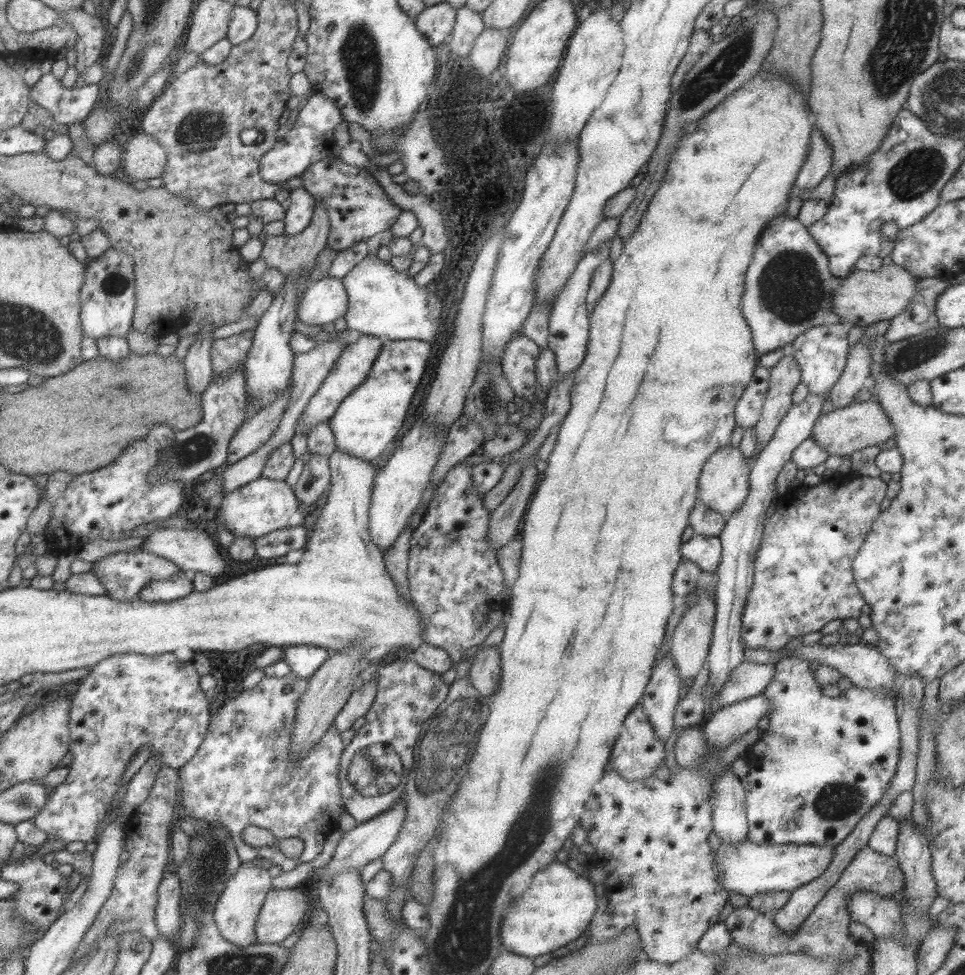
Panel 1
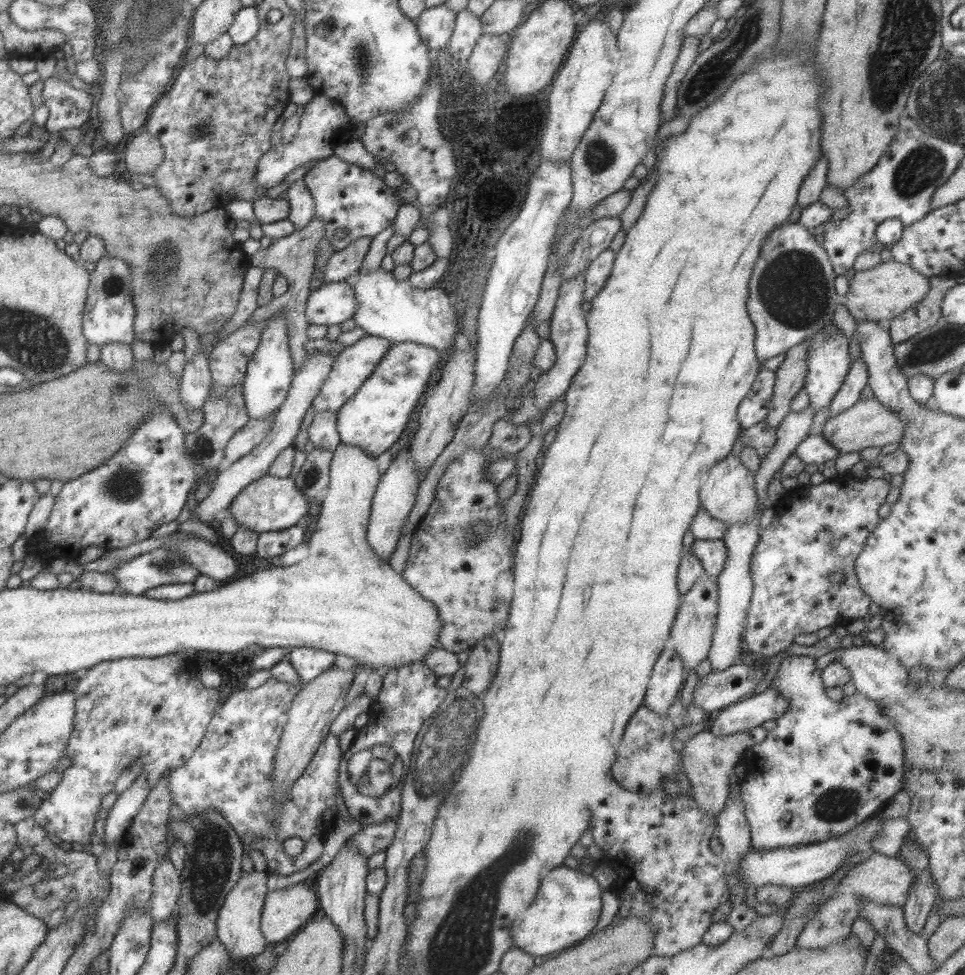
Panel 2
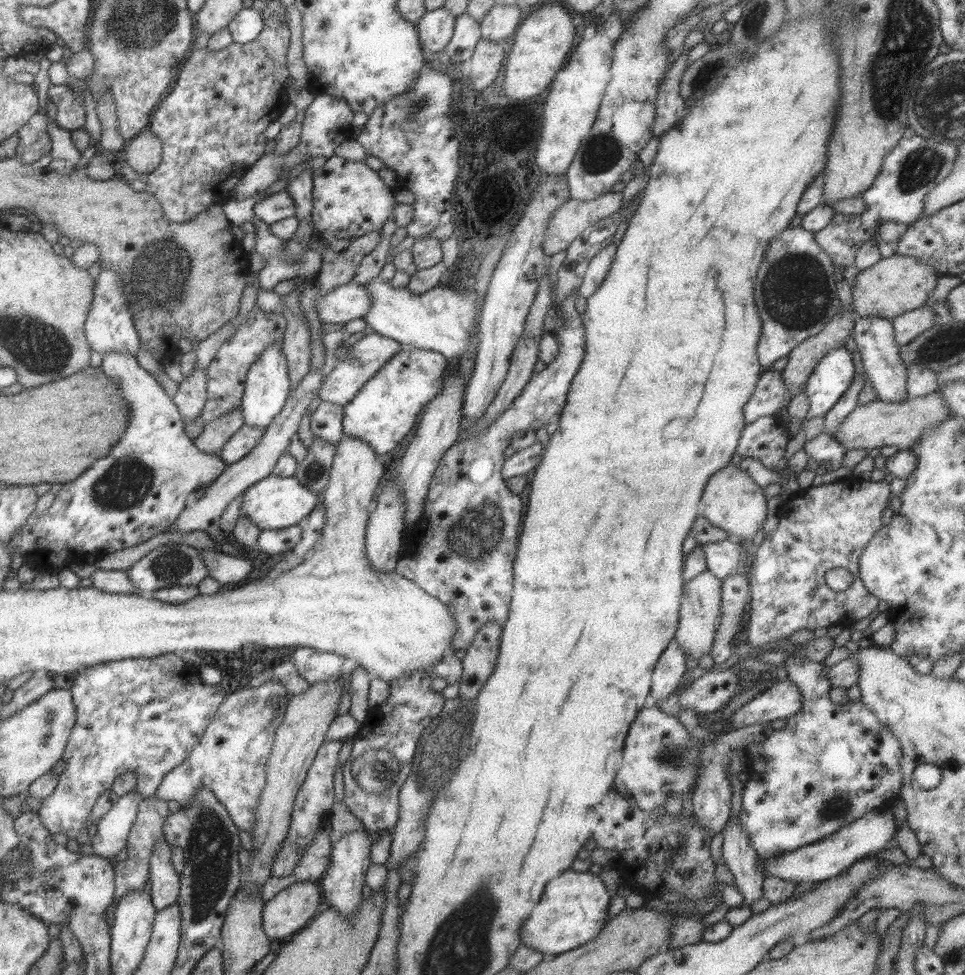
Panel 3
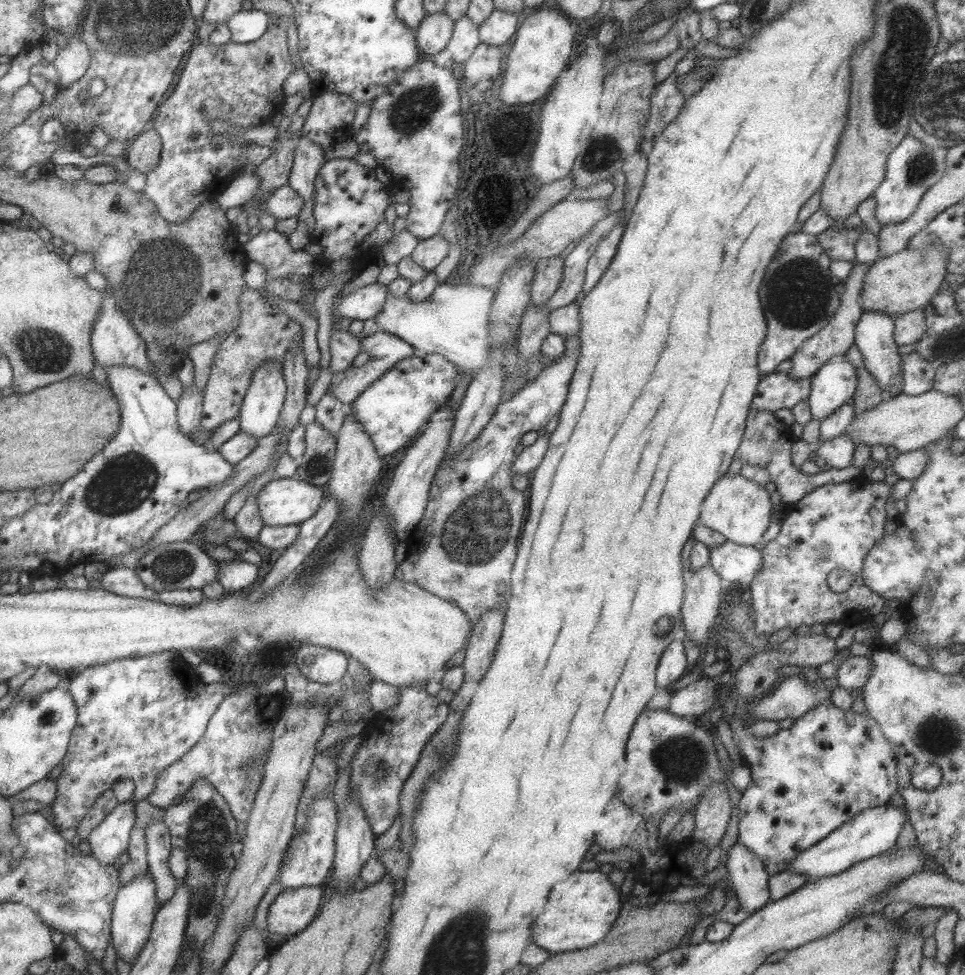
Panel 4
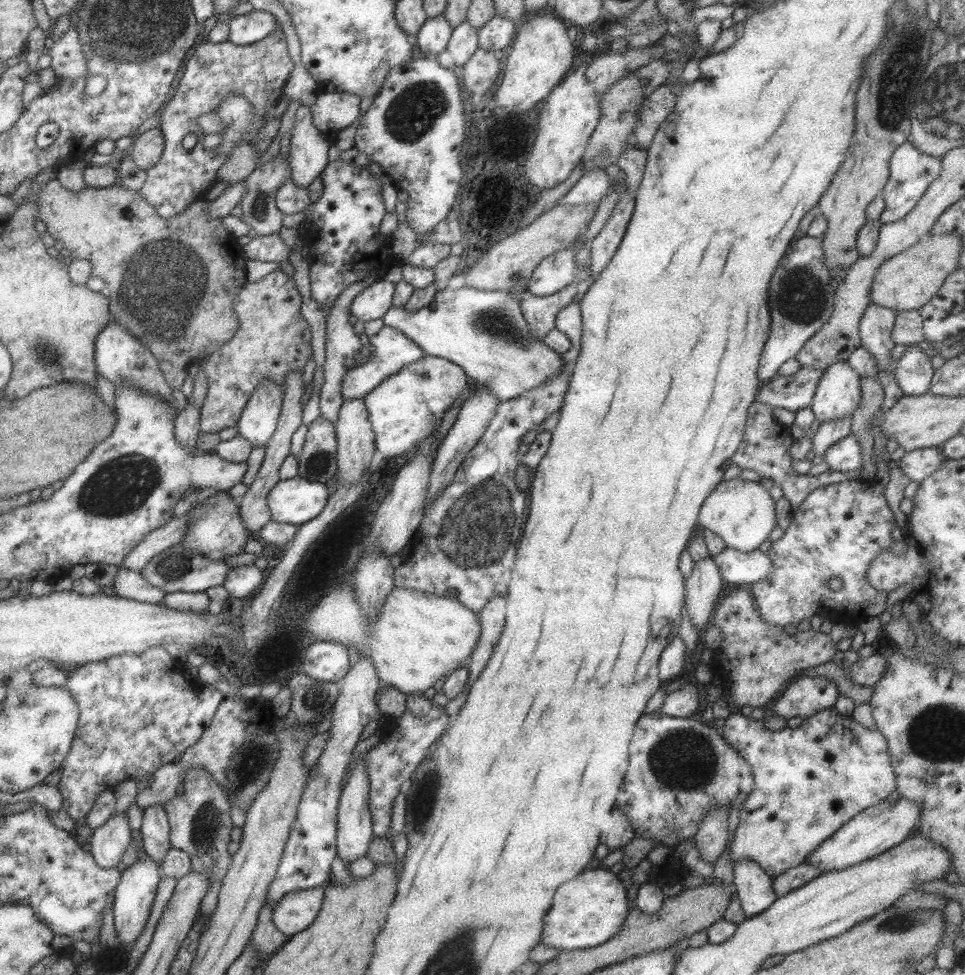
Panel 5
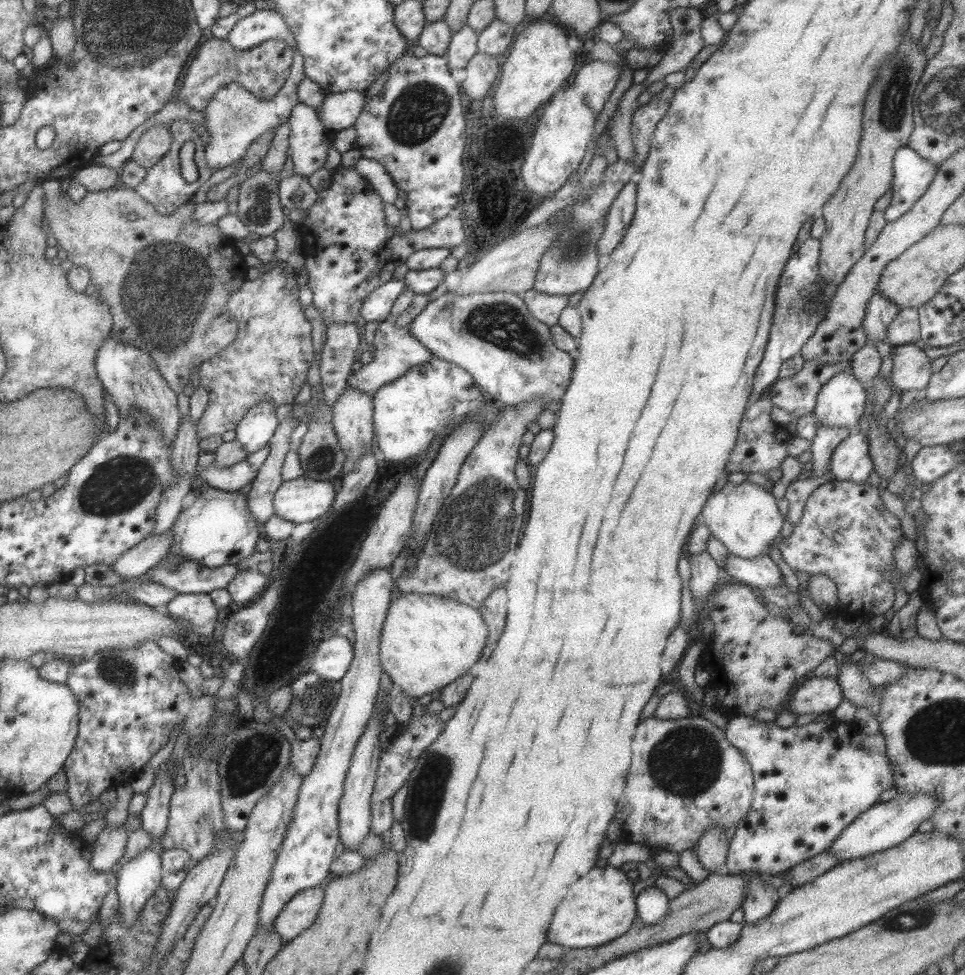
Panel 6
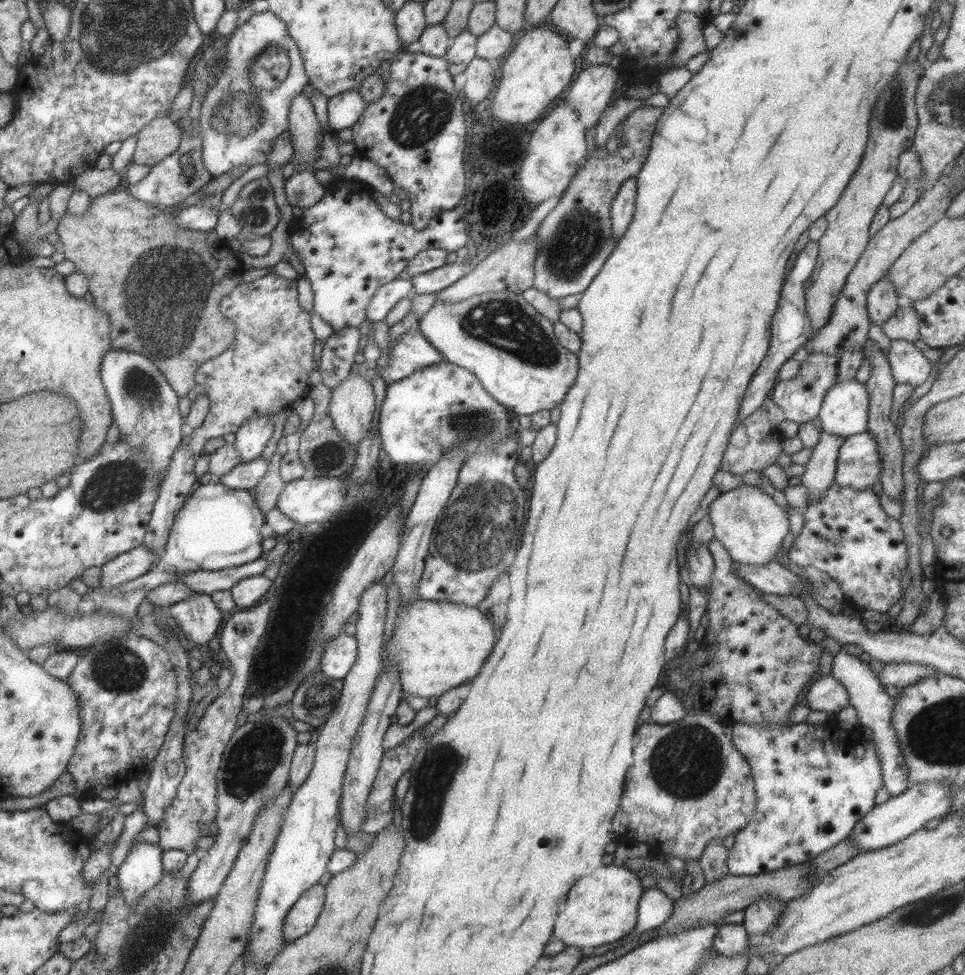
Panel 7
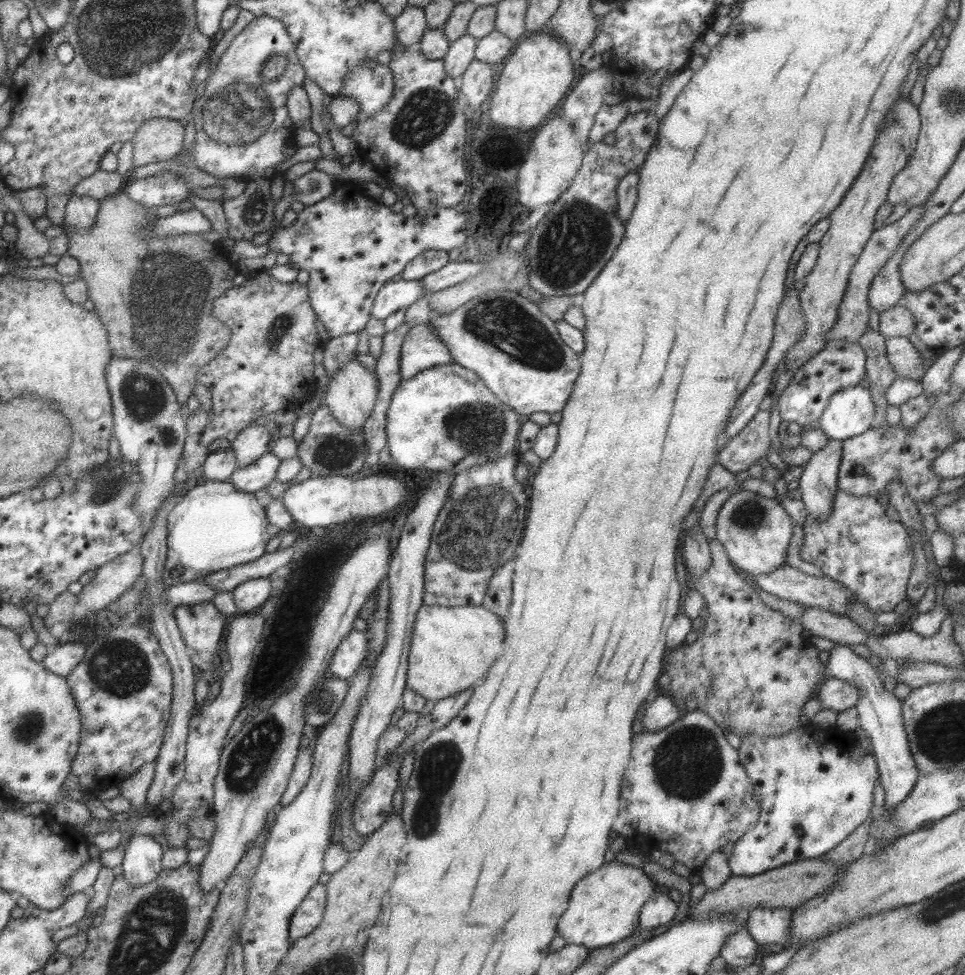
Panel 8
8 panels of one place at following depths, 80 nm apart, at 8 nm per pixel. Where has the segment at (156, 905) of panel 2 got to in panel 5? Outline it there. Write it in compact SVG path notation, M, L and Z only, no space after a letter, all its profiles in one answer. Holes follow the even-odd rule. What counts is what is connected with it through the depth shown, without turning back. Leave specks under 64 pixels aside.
M163 804L149 806L142 812L142 823L138 830L142 849L146 856L160 868L161 861L170 849L166 812L163 810Z

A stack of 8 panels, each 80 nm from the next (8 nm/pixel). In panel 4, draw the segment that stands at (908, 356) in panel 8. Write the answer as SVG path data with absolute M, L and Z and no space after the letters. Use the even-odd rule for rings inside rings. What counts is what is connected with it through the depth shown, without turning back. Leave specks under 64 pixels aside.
M911 352L902 361L901 392L909 396L917 396L930 391L933 386L936 364L931 364Z

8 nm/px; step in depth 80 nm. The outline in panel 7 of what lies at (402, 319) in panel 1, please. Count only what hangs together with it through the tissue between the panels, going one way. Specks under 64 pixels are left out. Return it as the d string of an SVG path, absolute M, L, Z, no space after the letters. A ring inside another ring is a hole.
M500 290L482 292L456 303L434 301L432 307L420 316L416 329L445 361L471 372L485 392L514 416L531 415L559 405L579 370L576 353L565 350L558 343L552 323L527 304L520 293Z

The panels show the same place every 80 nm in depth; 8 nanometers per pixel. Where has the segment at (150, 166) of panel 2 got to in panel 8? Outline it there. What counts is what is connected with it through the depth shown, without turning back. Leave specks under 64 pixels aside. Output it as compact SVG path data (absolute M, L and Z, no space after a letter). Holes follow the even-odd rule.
M155 118L143 122L133 136L132 163L143 166L172 160L183 146L184 122Z

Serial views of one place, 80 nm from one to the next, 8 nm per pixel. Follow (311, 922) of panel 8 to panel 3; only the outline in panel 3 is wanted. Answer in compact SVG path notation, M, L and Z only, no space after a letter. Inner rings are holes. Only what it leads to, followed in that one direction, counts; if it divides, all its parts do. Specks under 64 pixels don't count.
M314 883L290 884L264 902L262 929L265 936L272 941L297 933L322 907L321 895Z

